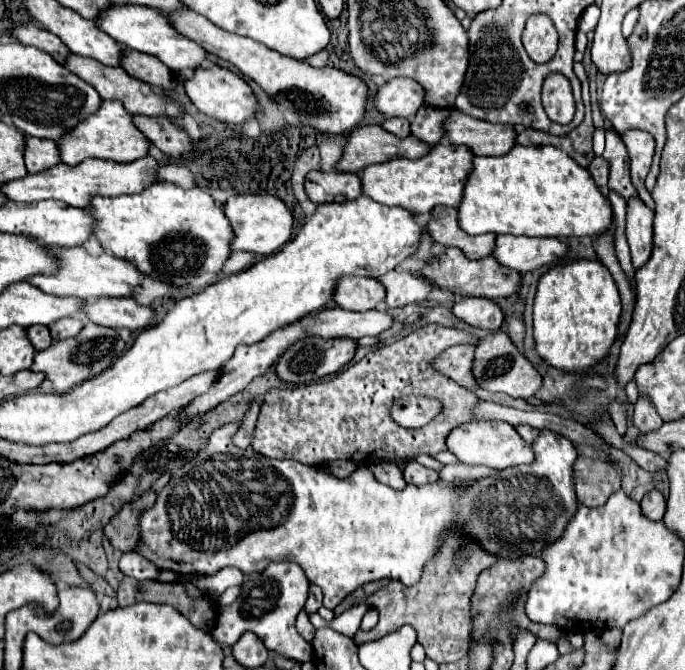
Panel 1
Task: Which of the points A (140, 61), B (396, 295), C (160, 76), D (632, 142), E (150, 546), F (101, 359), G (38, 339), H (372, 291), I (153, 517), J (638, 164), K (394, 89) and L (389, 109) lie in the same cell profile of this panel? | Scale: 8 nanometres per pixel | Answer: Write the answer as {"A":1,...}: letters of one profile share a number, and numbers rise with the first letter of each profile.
{"A":1,"B":2,"C":1,"D":3,"E":4,"F":5,"G":6,"H":7,"I":4,"J":3,"K":8,"L":8}

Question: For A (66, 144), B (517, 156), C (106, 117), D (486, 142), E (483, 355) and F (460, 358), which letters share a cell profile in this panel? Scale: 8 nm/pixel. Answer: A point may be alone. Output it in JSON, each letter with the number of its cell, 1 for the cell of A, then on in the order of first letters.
{"A":1,"B":2,"C":1,"D":3,"E":4,"F":5}

